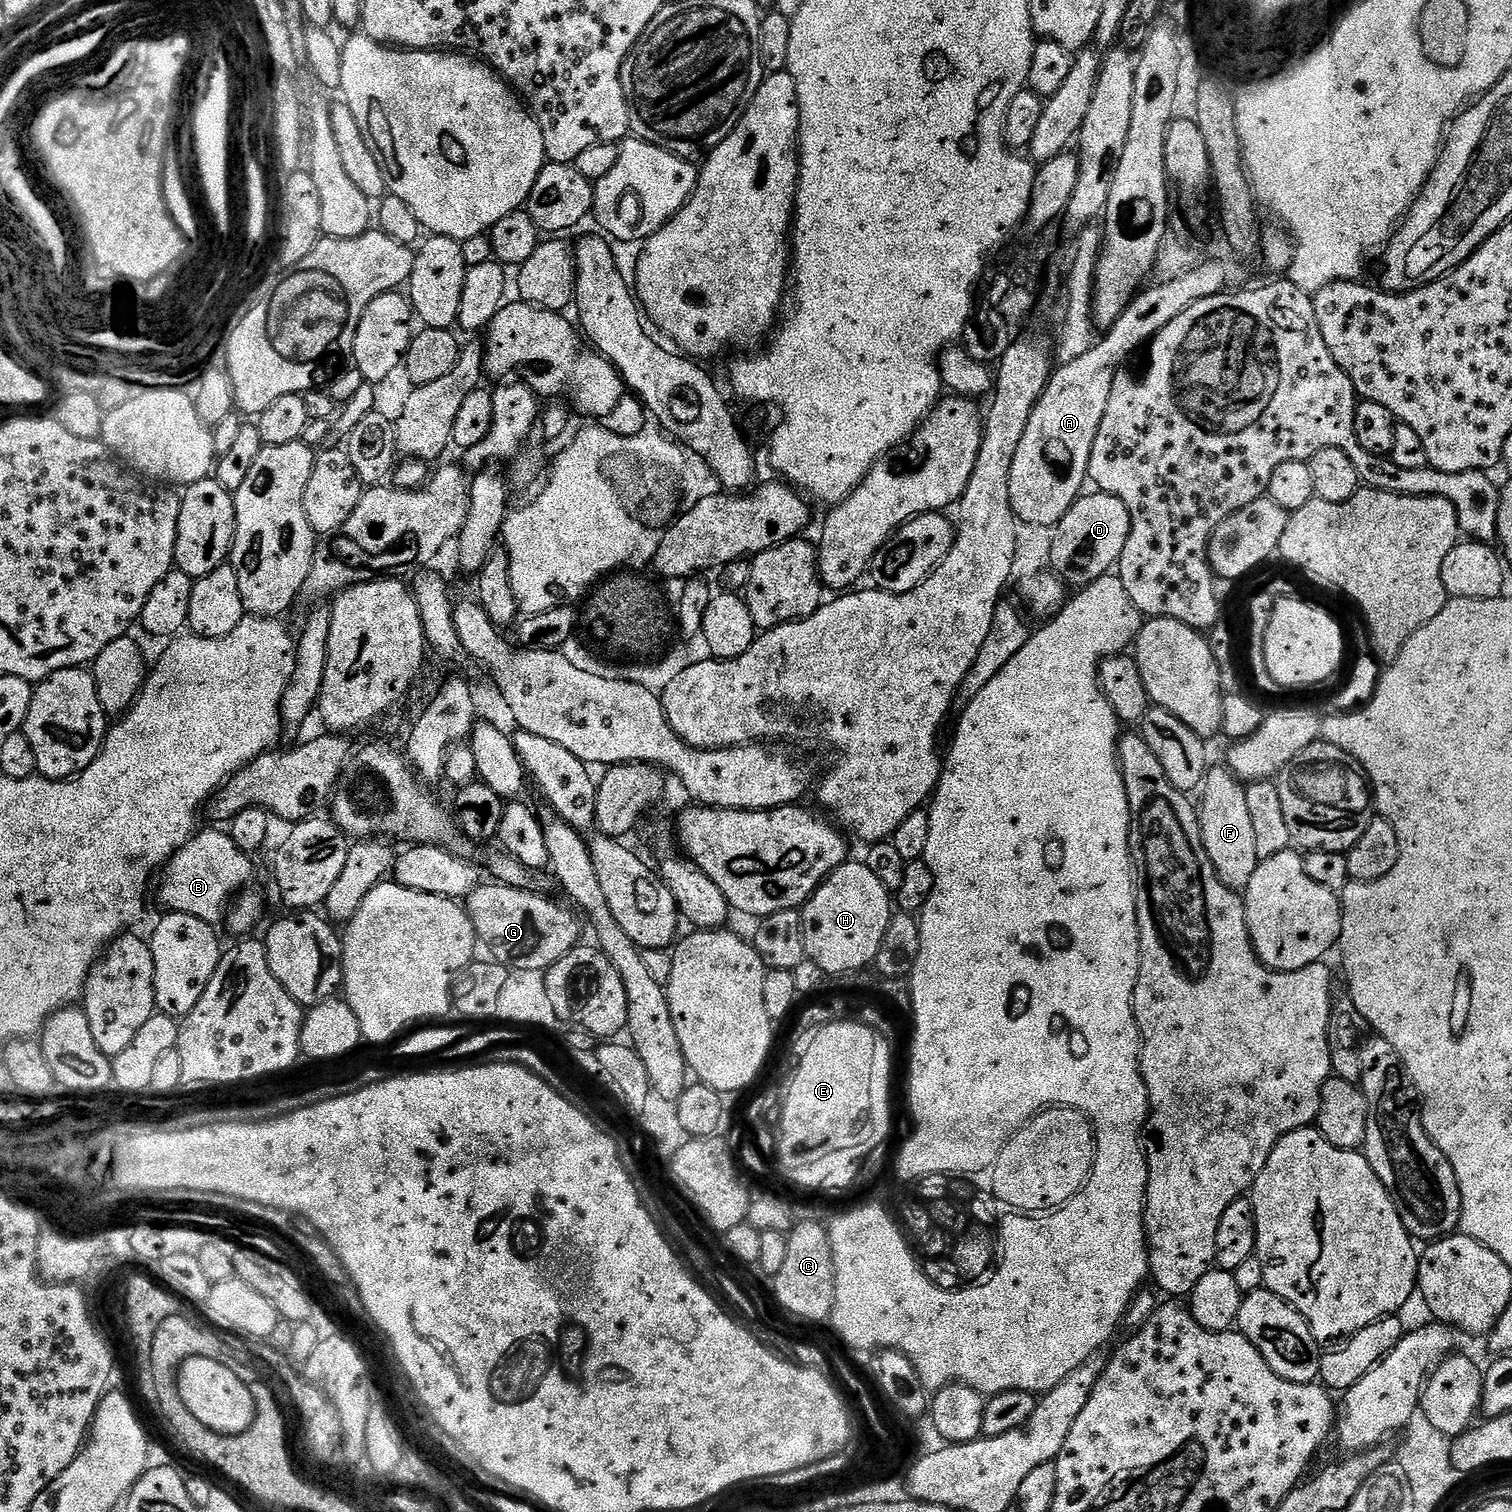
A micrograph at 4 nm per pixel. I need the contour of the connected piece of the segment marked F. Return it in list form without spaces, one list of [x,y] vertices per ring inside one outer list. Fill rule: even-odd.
[[[1212,766],[1204,775],[1199,796],[1198,815],[1202,846],[1218,878],[1222,878],[1225,886],[1243,890],[1248,887],[1250,878],[1254,878],[1254,870],[1261,862],[1258,858],[1258,845],[1254,839],[1254,825],[1246,803],[1246,787],[1227,767]]]

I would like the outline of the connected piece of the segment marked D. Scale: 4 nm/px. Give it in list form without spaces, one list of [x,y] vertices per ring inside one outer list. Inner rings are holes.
[[[1099,490],[1090,492],[1081,495],[1056,525],[1050,561],[1051,571],[1076,590],[1109,575],[1119,565],[1130,534],[1130,514],[1118,497]]]

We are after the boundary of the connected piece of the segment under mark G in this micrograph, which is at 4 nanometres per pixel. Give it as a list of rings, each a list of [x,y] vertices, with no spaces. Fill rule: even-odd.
[[[481,882],[475,890],[466,897],[466,911],[476,931],[476,939],[493,952],[495,963],[505,968],[518,970],[532,970],[545,973],[562,959],[567,952],[572,951],[581,943],[580,920],[571,912],[571,907],[563,908],[556,900],[547,900],[539,896],[536,890],[515,888],[509,884],[499,882]]]

